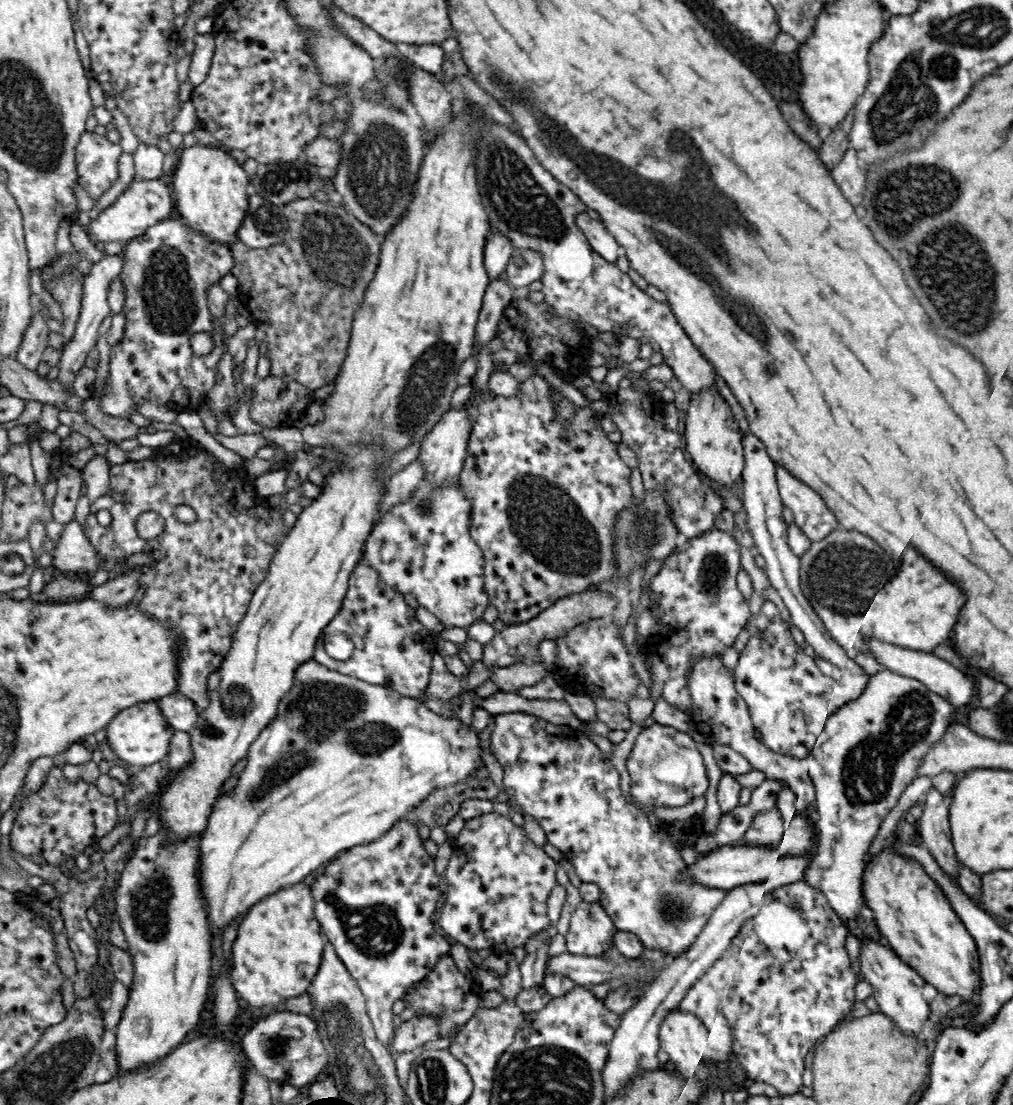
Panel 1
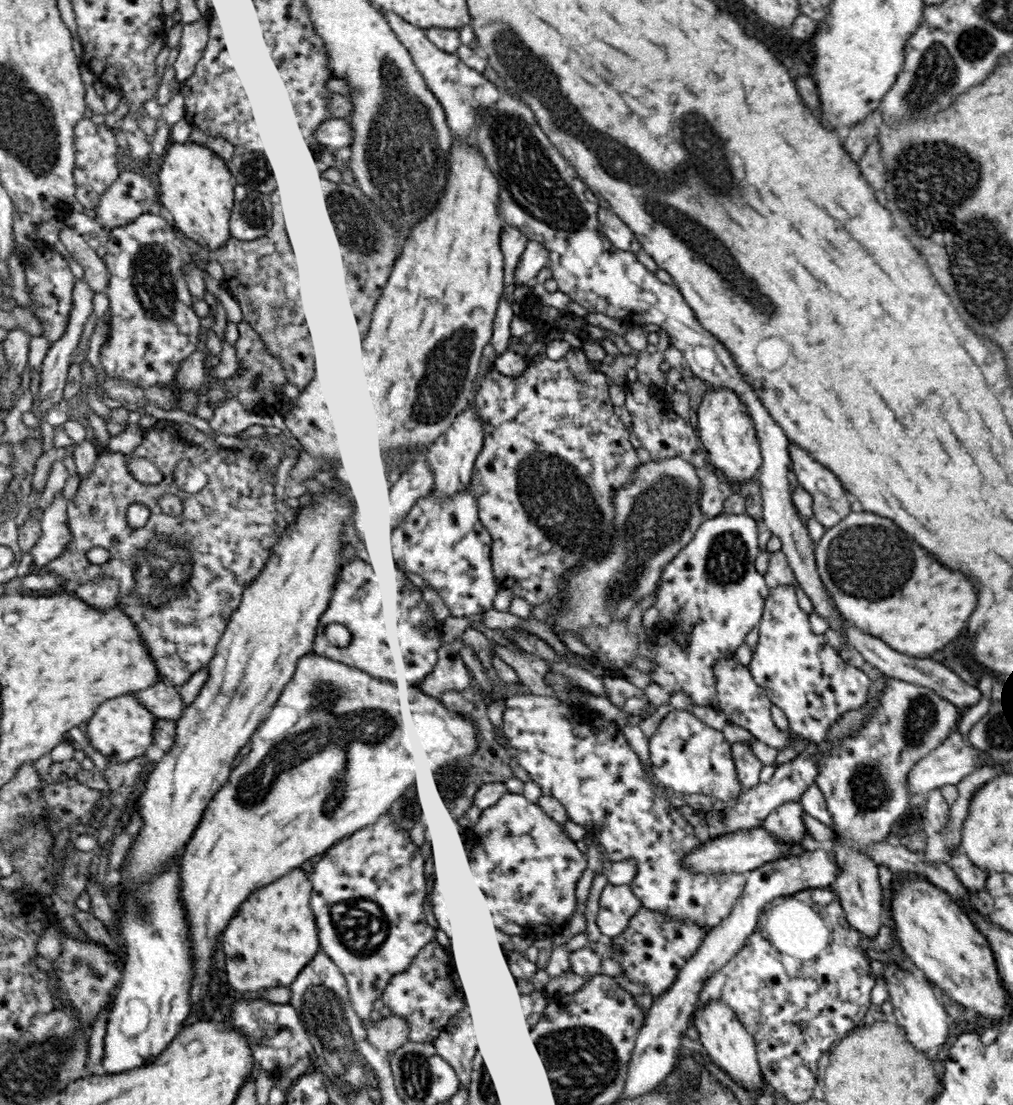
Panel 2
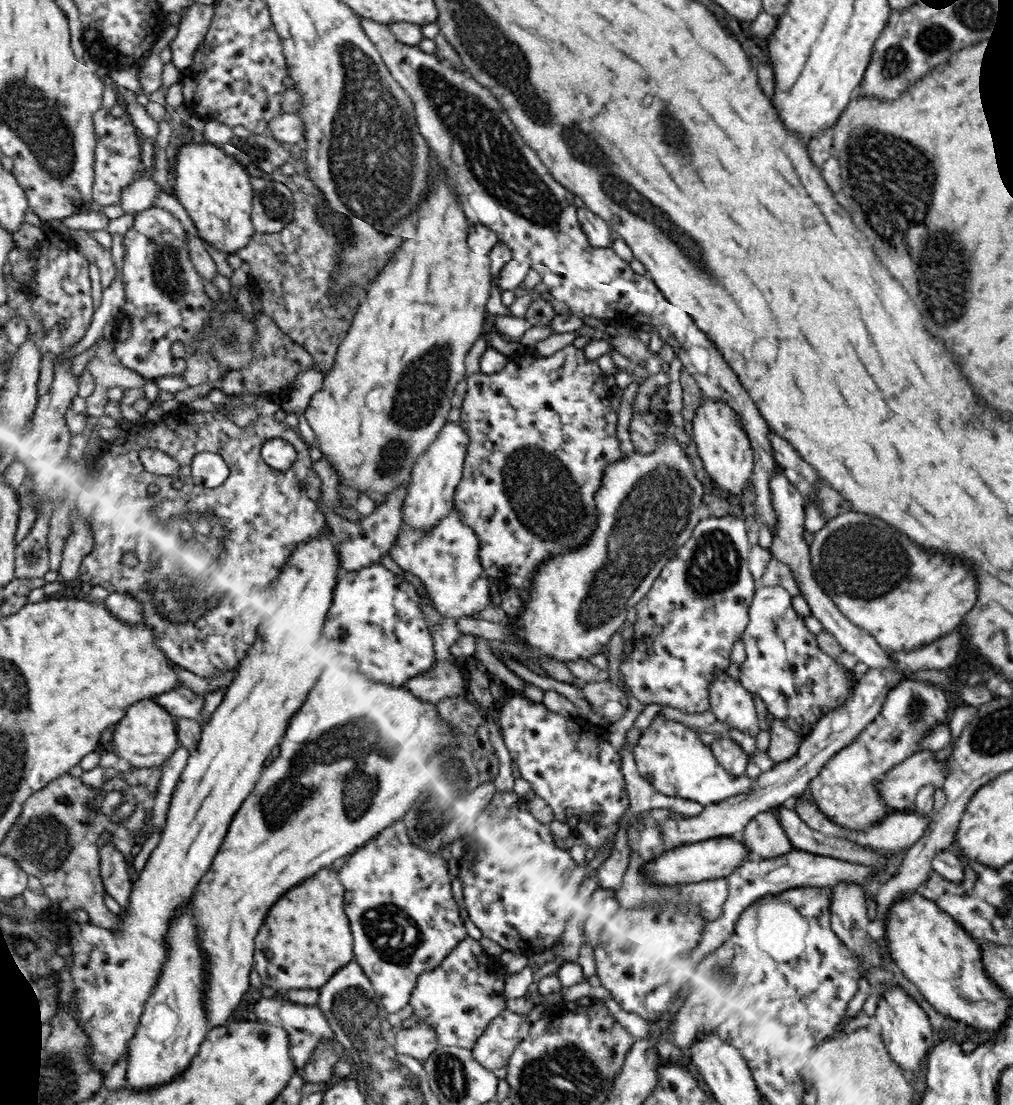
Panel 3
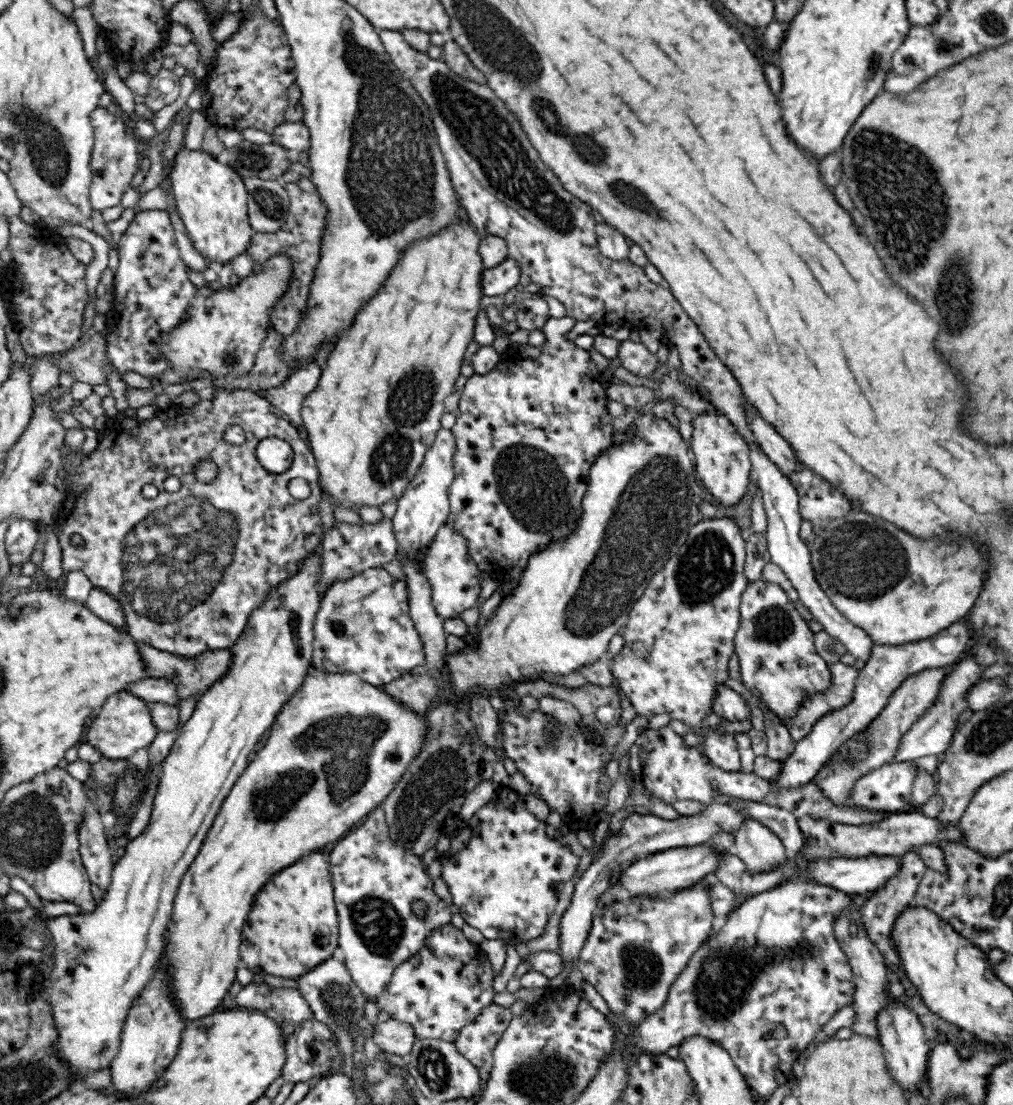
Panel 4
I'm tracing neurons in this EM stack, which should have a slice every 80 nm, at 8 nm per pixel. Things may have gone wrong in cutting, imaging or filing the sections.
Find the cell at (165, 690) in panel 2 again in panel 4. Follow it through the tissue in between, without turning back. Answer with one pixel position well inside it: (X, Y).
(151, 690)

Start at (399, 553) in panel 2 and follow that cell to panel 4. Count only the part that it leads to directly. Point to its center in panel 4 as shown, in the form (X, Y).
(455, 582)

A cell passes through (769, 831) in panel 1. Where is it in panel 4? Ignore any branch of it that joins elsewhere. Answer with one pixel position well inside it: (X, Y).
(753, 845)

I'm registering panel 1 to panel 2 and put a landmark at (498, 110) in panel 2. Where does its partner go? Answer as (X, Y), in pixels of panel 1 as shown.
(479, 125)

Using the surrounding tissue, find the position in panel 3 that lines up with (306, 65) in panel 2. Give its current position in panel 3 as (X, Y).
(272, 61)

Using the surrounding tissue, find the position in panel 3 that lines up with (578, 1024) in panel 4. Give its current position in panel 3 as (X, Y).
(593, 1033)

